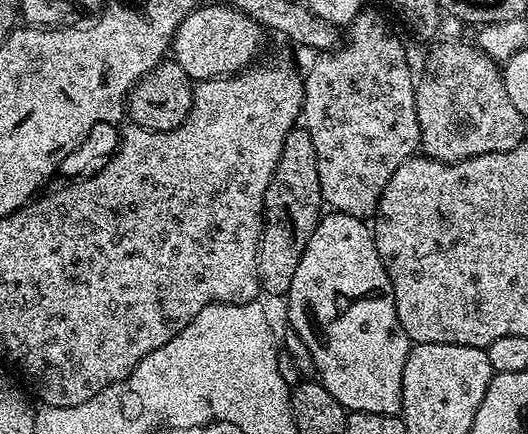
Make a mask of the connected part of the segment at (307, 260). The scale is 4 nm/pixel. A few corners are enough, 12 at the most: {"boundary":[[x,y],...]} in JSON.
{"boundary":[[327,211],[289,327],[350,412],[399,415],[412,347],[371,225]]}

